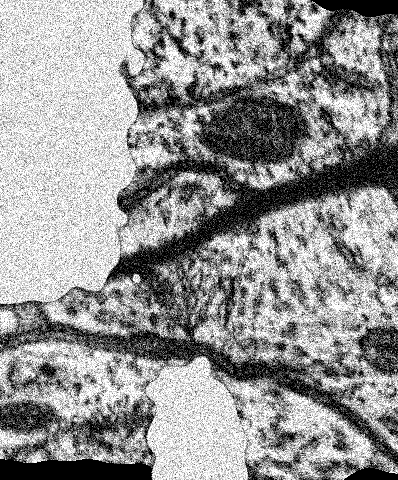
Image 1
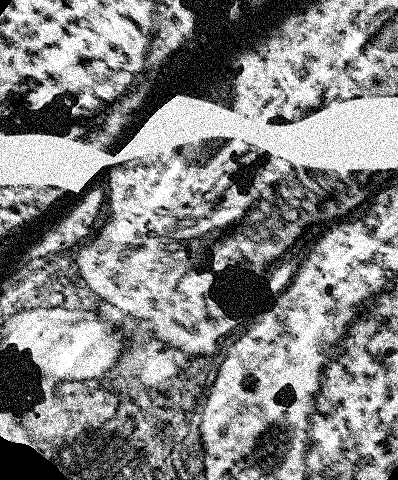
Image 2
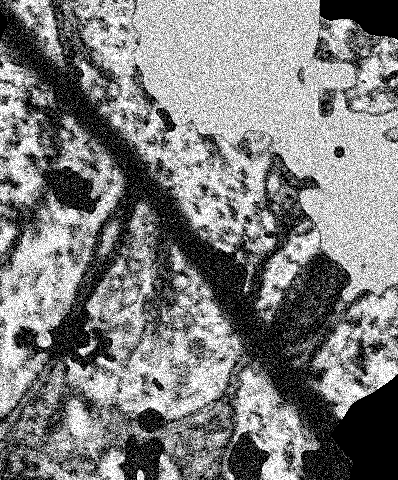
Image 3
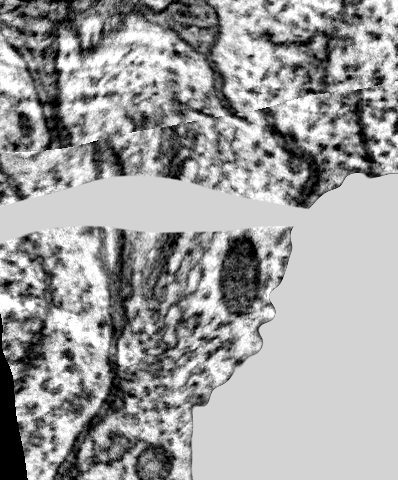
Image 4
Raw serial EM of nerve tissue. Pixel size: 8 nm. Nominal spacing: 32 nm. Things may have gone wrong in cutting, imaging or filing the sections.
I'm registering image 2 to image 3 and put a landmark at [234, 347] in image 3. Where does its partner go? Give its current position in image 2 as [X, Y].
[115, 228]

